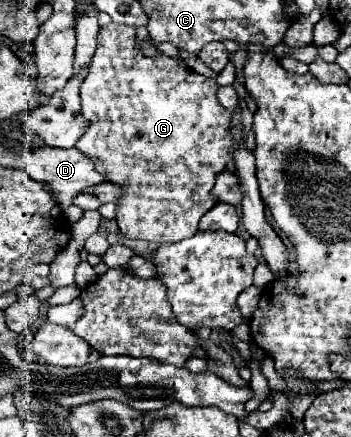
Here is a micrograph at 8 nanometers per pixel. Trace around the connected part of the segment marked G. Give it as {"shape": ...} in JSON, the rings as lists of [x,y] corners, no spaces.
{"shape":[[[110,22],[108,26],[102,26],[98,32],[98,46],[96,46],[96,54],[90,62],[90,72],[82,82],[80,94],[82,94],[82,114],[88,116],[90,126],[84,132],[84,136],[78,140],[76,148],[80,152],[84,152],[88,158],[94,160],[94,166],[98,172],[102,172],[106,176],[108,182],[118,184],[122,188],[122,196],[116,208],[116,222],[120,226],[120,232],[126,238],[140,238],[140,240],[150,240],[156,244],[162,242],[180,242],[184,238],[190,238],[192,234],[198,232],[198,222],[200,218],[218,204],[216,196],[212,196],[212,188],[216,182],[216,176],[220,172],[226,170],[228,162],[232,162],[232,136],[228,136],[228,128],[232,128],[232,112],[228,112],[216,98],[218,92],[218,84],[212,78],[206,78],[194,70],[190,70],[188,66],[184,66],[184,62],[180,58],[168,58],[166,54],[154,54],[154,56],[144,56],[144,52],[140,50],[140,44],[136,42],[136,26],[126,26],[126,24],[114,24]]]}

